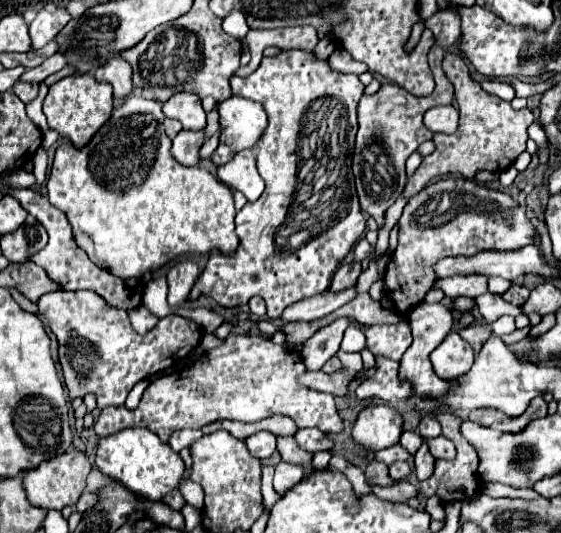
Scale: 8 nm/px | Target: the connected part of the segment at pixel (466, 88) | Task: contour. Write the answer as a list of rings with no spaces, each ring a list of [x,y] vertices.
[[[447,53],[443,59],[443,71],[449,77],[449,81],[455,85],[455,99],[459,107],[459,127],[453,135],[435,133],[433,143],[435,151],[427,157],[423,157],[423,163],[419,169],[407,179],[407,185],[401,193],[401,197],[411,199],[417,195],[423,187],[429,185],[433,177],[441,175],[461,175],[467,179],[473,179],[473,175],[479,169],[487,171],[503,171],[517,159],[521,151],[525,151],[527,141],[527,125],[531,121],[531,113],[527,111],[519,115],[519,111],[511,109],[511,105],[491,93],[483,90],[483,87],[469,75],[469,67],[465,59],[459,53]]]

